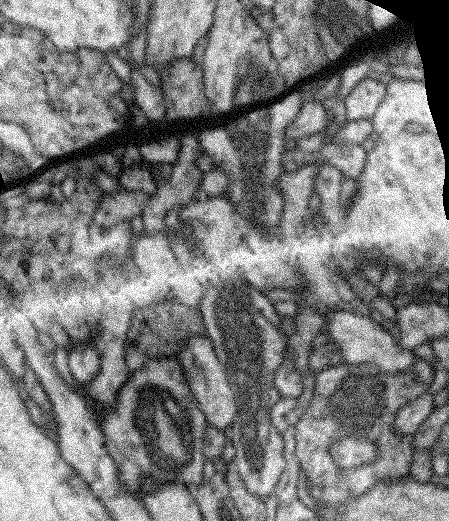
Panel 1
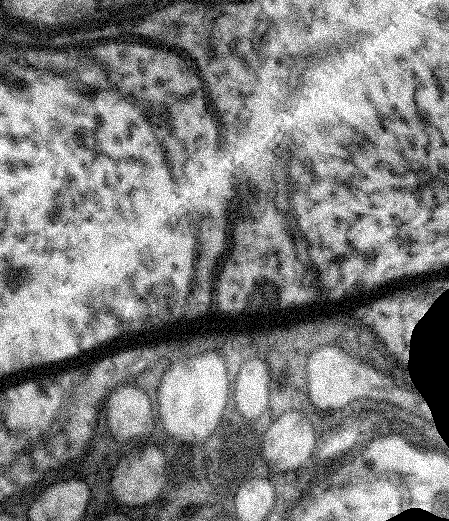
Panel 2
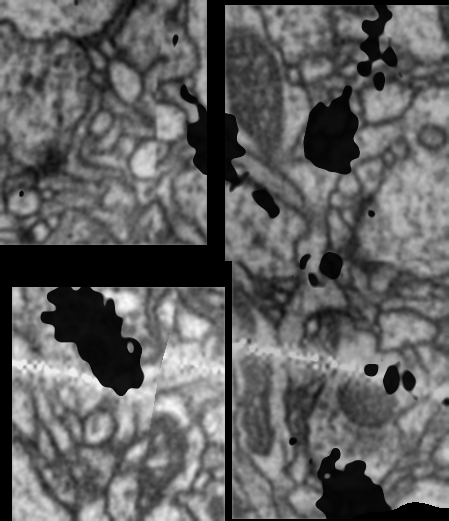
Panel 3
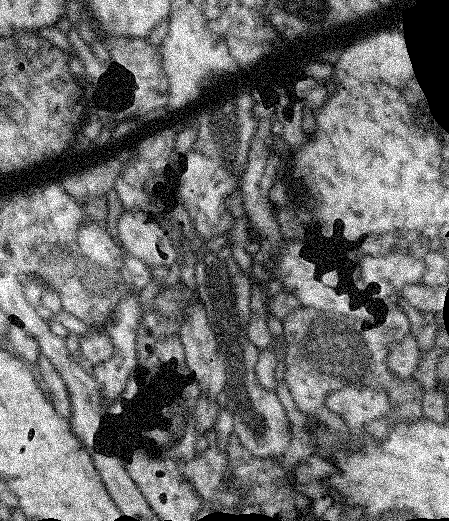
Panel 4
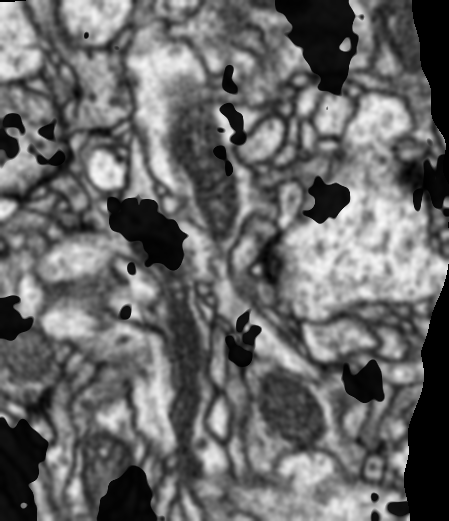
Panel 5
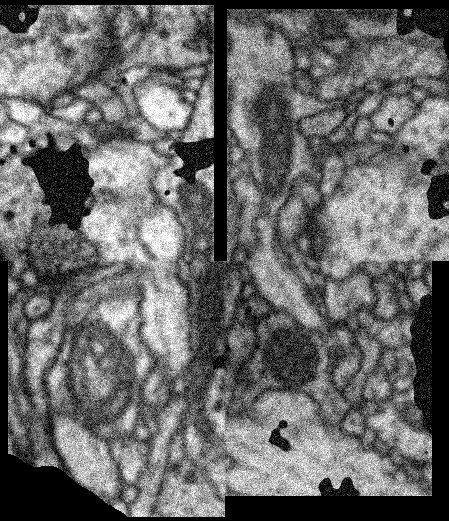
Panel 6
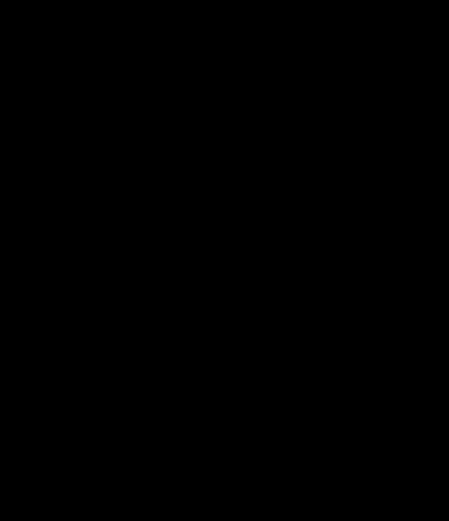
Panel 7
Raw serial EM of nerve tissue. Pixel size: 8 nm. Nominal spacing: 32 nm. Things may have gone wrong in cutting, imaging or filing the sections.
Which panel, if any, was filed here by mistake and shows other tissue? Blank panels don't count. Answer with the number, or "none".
2

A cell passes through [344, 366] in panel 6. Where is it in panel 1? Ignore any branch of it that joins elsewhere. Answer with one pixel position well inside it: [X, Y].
[406, 421]

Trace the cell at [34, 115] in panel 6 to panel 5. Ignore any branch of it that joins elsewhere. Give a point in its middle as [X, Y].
[0, 208]

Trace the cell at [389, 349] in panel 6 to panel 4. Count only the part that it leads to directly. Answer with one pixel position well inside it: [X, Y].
[444, 340]

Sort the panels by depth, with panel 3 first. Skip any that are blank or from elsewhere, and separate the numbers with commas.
3, 1, 4, 5, 6

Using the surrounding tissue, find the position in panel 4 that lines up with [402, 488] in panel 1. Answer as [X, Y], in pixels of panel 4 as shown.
[422, 433]

